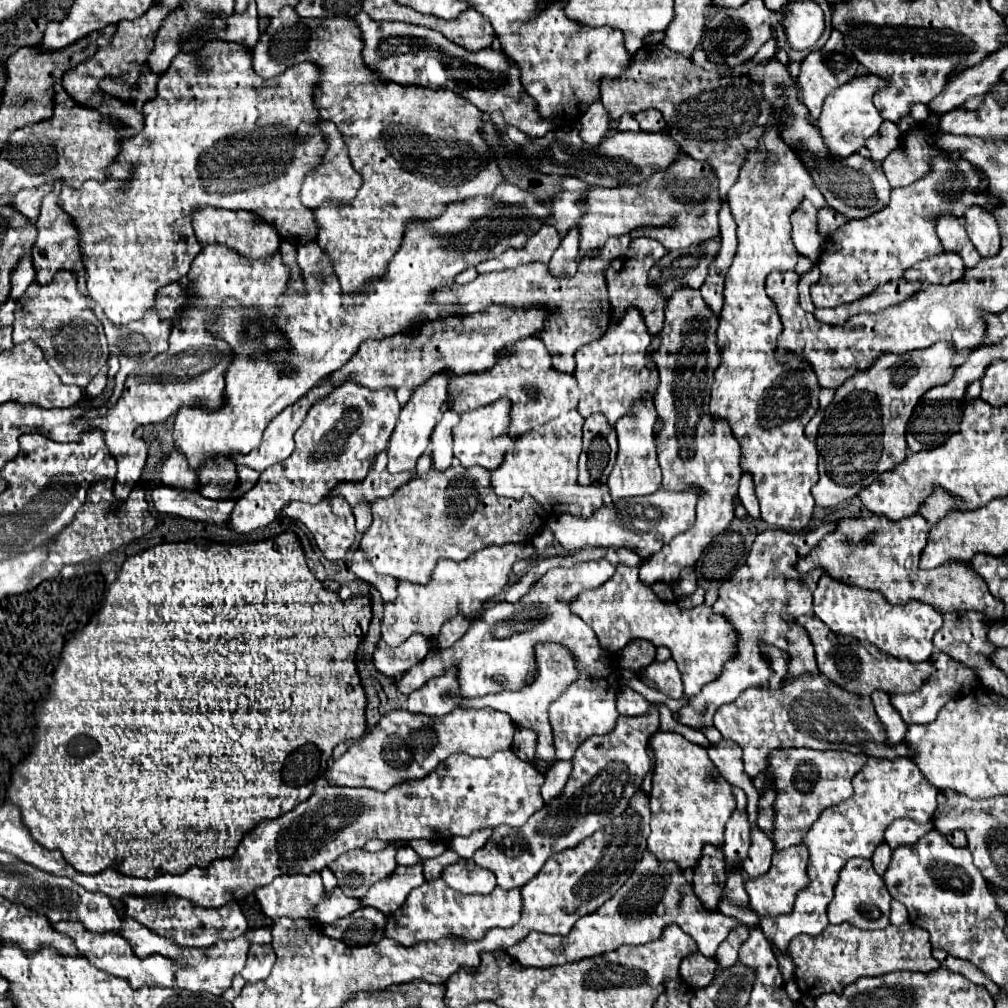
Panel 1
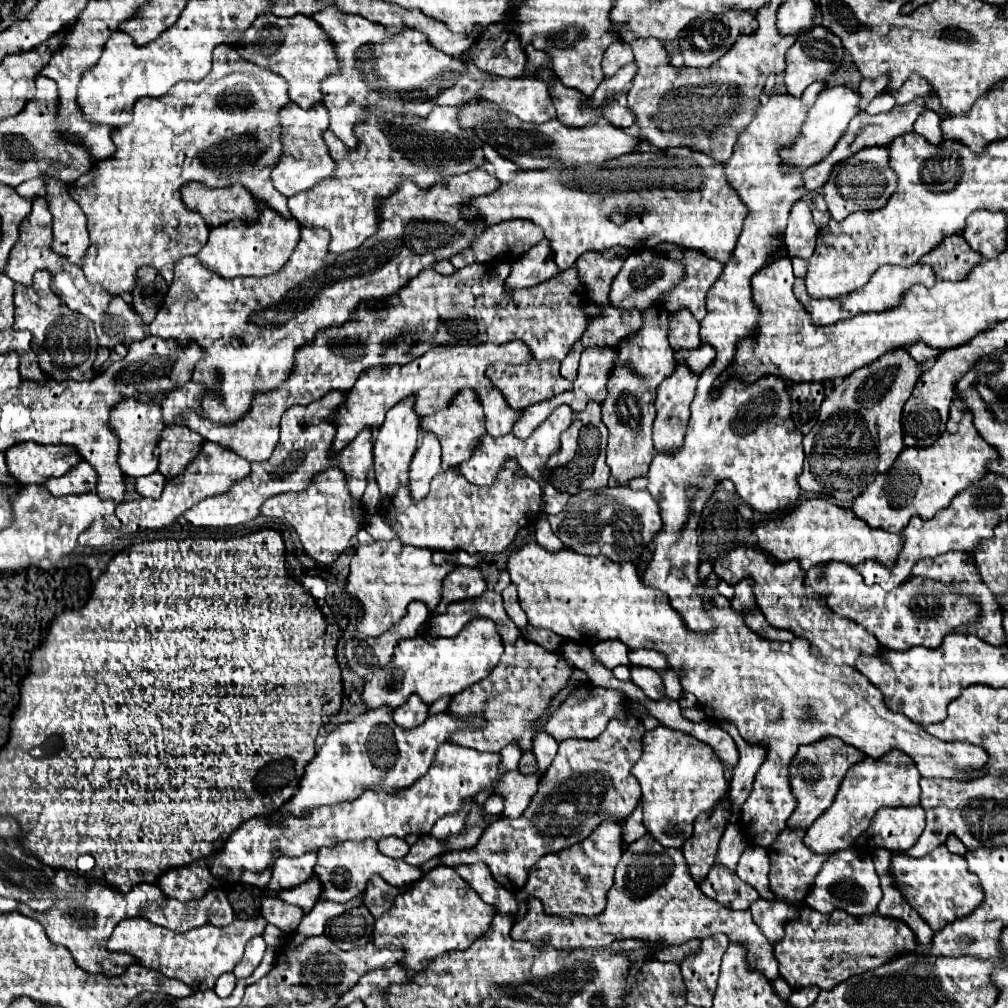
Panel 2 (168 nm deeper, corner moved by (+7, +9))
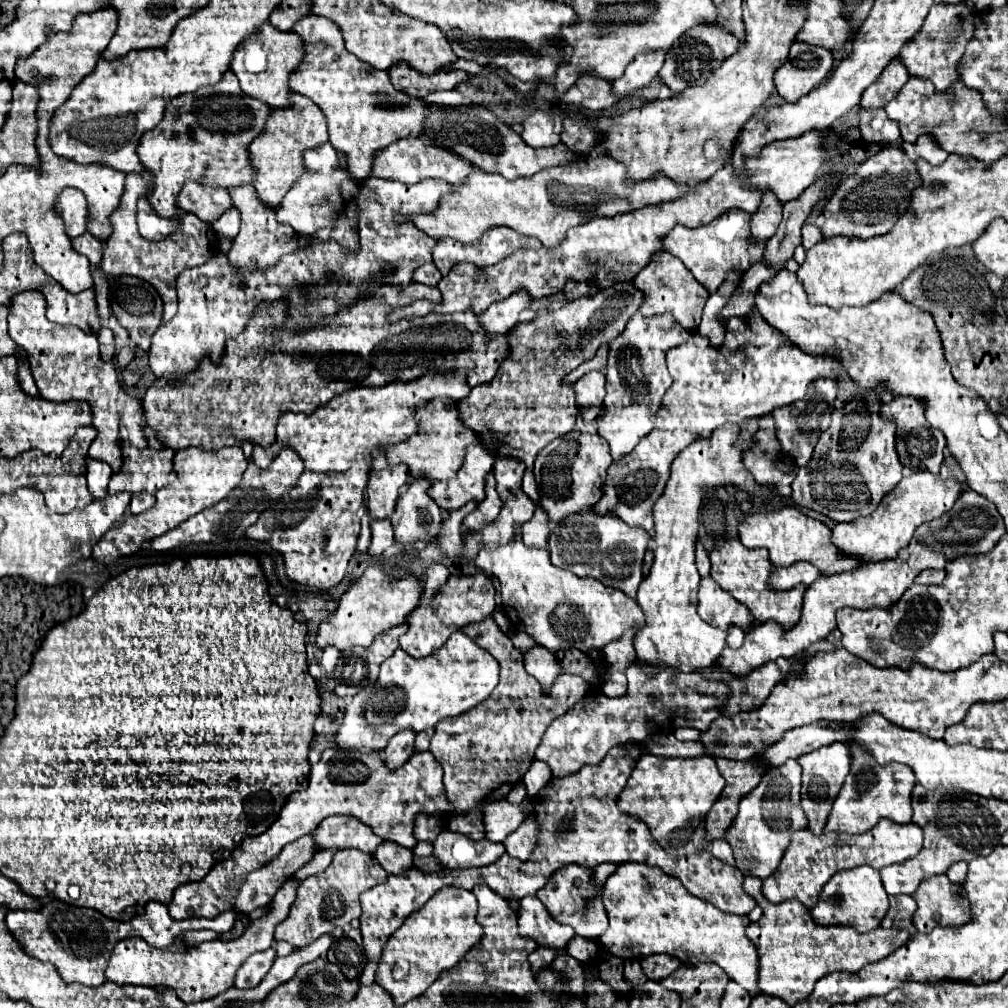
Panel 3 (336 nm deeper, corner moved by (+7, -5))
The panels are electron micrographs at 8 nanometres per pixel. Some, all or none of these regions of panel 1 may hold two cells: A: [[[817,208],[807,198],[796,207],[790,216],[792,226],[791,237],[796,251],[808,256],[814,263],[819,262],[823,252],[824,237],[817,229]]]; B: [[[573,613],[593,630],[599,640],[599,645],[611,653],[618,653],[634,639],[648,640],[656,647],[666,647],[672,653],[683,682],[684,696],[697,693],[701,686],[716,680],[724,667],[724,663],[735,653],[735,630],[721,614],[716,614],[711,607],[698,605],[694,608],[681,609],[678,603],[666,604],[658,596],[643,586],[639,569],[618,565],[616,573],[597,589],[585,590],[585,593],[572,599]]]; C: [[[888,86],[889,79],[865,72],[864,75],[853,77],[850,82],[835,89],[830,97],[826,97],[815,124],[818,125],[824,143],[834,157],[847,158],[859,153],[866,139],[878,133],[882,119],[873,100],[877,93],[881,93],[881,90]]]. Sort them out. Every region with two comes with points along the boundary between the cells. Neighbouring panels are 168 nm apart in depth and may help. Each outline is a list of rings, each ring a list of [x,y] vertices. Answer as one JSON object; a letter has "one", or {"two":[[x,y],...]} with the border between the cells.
{"A":"one","B":"one","C":"one"}

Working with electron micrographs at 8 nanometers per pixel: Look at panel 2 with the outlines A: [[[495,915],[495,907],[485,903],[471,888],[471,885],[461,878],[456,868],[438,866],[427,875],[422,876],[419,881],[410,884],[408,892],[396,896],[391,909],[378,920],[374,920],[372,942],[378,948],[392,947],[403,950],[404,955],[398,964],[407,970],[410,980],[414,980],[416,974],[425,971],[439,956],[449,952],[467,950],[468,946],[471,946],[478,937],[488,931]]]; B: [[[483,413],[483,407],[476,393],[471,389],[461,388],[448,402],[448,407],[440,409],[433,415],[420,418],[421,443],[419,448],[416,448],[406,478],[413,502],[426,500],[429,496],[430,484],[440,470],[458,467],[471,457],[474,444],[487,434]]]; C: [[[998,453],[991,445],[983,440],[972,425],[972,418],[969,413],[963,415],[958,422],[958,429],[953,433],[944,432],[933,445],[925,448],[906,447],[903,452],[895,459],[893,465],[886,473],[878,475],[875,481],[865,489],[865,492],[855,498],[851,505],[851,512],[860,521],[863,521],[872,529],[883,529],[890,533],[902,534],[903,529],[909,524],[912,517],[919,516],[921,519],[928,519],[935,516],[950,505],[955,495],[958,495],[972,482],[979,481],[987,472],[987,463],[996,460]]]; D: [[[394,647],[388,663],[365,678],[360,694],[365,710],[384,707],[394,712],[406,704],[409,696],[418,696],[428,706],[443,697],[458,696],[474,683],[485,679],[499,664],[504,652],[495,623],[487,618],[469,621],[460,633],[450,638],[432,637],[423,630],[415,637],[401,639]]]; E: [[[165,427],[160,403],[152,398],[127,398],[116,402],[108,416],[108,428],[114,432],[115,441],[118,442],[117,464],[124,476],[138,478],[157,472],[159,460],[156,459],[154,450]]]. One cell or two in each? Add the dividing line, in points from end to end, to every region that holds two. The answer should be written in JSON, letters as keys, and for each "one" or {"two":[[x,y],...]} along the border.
{"A":"one","B":{"two":[[421,432],[429,432],[438,441],[440,445],[441,466],[443,468]]},"C":"one","D":"one","E":"one"}

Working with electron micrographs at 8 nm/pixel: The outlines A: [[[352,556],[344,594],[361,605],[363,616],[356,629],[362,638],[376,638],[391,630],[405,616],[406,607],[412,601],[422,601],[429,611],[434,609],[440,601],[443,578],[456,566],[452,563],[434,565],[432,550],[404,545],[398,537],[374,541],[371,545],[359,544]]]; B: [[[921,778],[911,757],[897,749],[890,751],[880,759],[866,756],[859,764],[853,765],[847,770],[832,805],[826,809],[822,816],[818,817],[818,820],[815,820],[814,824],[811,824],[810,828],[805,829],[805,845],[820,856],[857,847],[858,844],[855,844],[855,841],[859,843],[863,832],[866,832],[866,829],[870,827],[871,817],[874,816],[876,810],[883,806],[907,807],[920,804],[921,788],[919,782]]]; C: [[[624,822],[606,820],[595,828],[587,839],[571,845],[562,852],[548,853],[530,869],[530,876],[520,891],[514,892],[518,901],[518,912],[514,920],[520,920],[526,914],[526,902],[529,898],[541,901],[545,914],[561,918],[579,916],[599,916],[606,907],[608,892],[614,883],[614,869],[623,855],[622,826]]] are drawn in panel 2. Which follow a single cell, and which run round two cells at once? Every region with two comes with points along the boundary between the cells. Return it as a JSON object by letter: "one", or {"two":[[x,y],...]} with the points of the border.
{"A":"one","B":"one","C":"one"}

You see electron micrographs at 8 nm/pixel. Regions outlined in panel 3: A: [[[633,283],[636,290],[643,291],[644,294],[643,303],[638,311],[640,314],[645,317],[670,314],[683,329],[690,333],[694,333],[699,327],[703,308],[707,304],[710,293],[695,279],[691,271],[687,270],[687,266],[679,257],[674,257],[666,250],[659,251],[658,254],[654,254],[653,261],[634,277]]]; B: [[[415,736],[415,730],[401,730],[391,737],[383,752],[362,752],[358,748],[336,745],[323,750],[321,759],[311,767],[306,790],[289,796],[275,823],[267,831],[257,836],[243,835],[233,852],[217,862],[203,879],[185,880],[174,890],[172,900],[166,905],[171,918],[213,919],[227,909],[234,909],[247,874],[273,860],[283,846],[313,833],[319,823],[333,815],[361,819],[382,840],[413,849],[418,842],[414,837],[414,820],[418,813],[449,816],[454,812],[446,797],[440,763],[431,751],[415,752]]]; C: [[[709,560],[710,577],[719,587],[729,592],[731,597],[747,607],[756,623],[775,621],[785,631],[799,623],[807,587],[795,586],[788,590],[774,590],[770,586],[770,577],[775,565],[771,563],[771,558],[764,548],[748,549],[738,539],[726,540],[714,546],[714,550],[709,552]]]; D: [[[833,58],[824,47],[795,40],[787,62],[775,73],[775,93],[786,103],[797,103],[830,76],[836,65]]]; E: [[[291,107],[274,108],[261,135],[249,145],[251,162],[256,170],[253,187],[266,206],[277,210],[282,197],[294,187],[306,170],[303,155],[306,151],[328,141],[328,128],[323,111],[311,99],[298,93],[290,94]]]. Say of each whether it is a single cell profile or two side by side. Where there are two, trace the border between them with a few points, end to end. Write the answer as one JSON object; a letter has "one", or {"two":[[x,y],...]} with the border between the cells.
{"A":"one","B":{"two":[[414,751],[401,766],[394,769],[391,769],[382,760],[382,752]]},"C":"one","D":"one","E":"one"}

